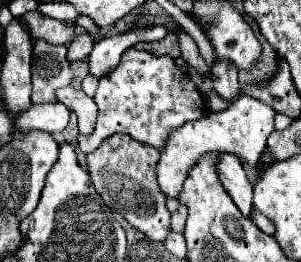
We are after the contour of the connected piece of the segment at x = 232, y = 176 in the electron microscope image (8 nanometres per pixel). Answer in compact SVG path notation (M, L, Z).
M221 155L215 169L217 169L221 185L231 195L233 203L239 207L243 215L249 217L253 209L253 189L245 177L241 161L235 155Z

